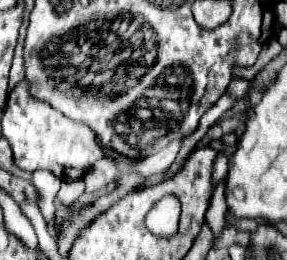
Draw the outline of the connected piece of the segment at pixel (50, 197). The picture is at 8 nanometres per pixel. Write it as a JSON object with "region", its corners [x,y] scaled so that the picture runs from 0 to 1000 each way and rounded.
{"region":[[[122,654],[108,708],[129,723],[129,738],[143,754],[136,800],[143,800],[157,854],[164,854],[164,892],[199,931],[206,908],[199,908],[199,869],[192,869],[192,815],[199,815],[192,762],[199,762],[199,738],[206,738],[206,715],[213,715],[213,685],[199,685],[171,654]]]}

